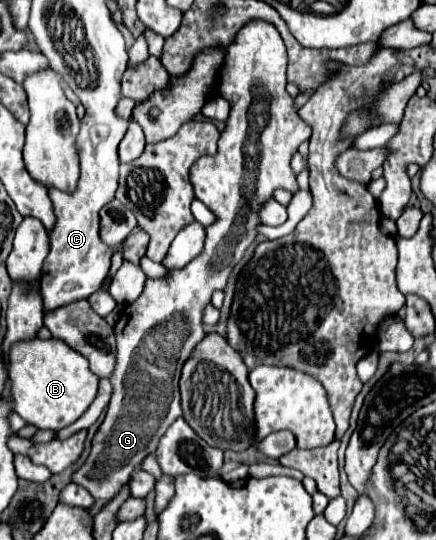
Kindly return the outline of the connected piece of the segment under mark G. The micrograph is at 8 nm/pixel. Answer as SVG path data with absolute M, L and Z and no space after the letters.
M253 19L242 25L242 29L236 33L234 41L228 47L224 67L220 71L218 93L230 103L230 115L218 141L218 153L212 157L200 157L190 171L194 195L216 215L216 223L206 227L204 251L186 267L170 269L164 279L148 279L142 295L128 305L130 313L126 311L114 327L118 341L118 357L114 375L110 379L114 387L112 401L108 405L106 419L92 441L90 457L74 473L72 479L74 483L90 489L92 497L96 499L94 507L90 509L92 515L96 515L98 509L102 509L102 505L106 505L122 489L122 485L128 483L130 475L142 465L144 457L156 451L156 445L166 433L166 429L178 417L182 417L178 389L182 365L186 363L198 341L206 337L206 331L202 327L202 315L212 299L212 293L226 289L232 269L240 263L246 249L258 237L256 227L262 225L262 221L258 221L258 209L262 209L262 205L272 199L272 193L276 189L288 189L292 193L298 191L298 181L296 173L290 167L290 159L298 151L300 143L310 139L312 131L310 125L306 125L298 117L294 97L290 97L286 91L286 63L288 55L280 33L272 23L262 19Z

